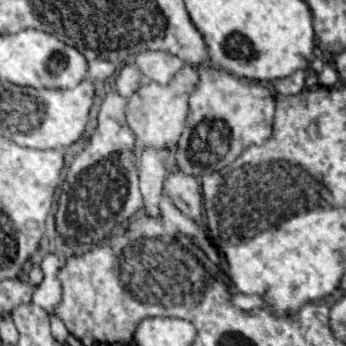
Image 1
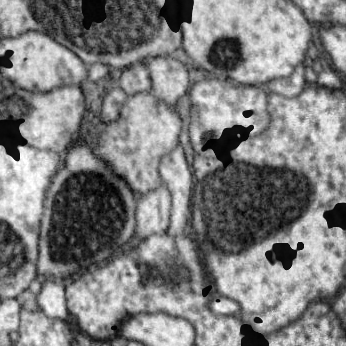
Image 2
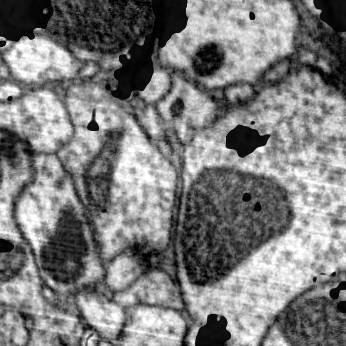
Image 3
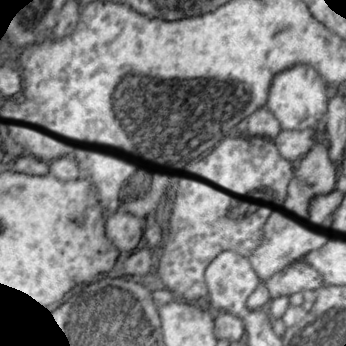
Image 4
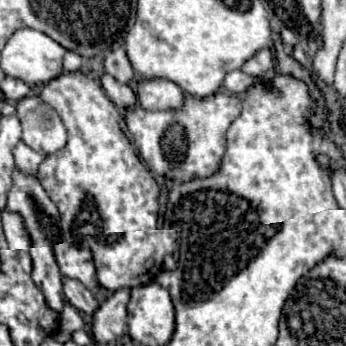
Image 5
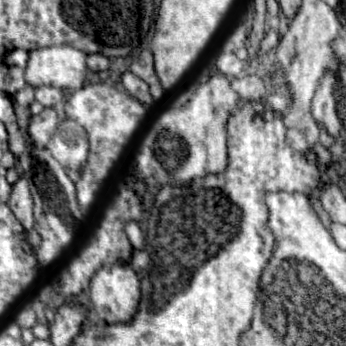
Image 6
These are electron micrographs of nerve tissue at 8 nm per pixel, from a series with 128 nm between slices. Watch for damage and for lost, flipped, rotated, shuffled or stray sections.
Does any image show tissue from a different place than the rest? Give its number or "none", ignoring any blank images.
none

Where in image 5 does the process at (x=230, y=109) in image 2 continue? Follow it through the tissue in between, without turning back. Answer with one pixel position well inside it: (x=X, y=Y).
(x=238, y=82)

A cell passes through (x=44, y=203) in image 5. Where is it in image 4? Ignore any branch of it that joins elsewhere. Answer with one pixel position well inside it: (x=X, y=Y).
(x=315, y=173)

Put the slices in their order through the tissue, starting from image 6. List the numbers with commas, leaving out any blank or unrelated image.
6, 5, 4, 3, 2, 1

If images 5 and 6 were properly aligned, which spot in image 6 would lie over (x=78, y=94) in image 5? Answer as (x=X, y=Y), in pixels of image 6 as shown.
(x=106, y=106)

